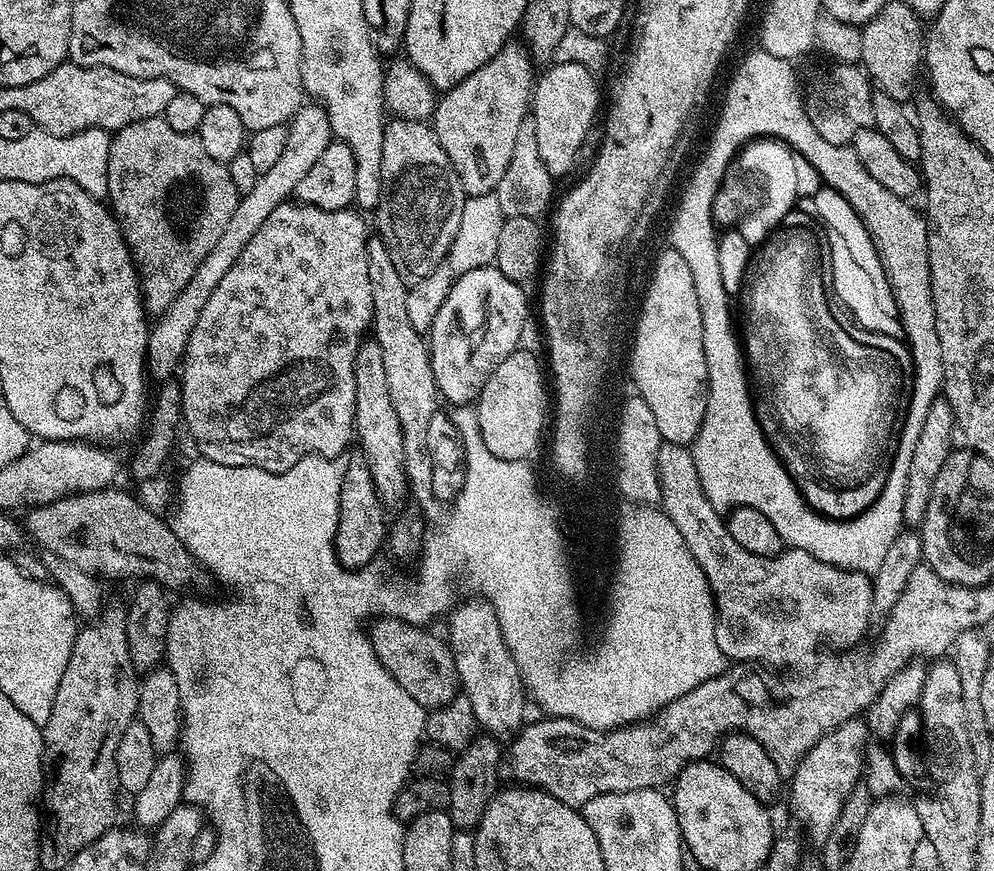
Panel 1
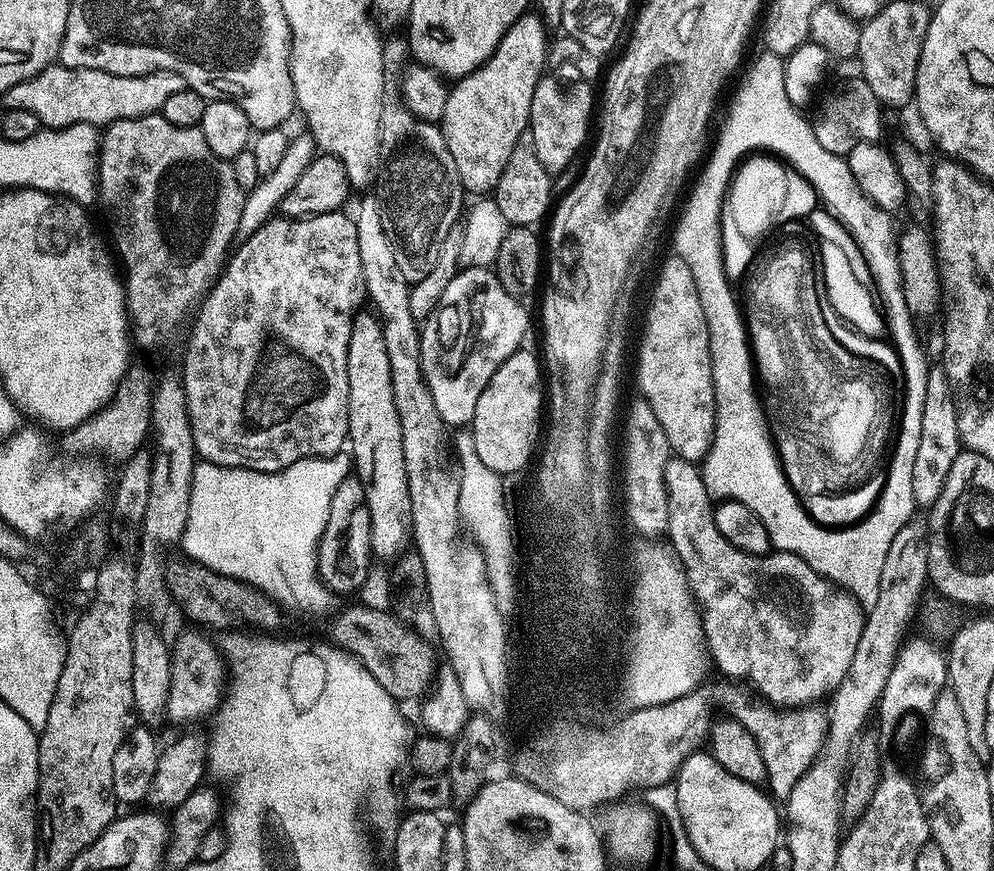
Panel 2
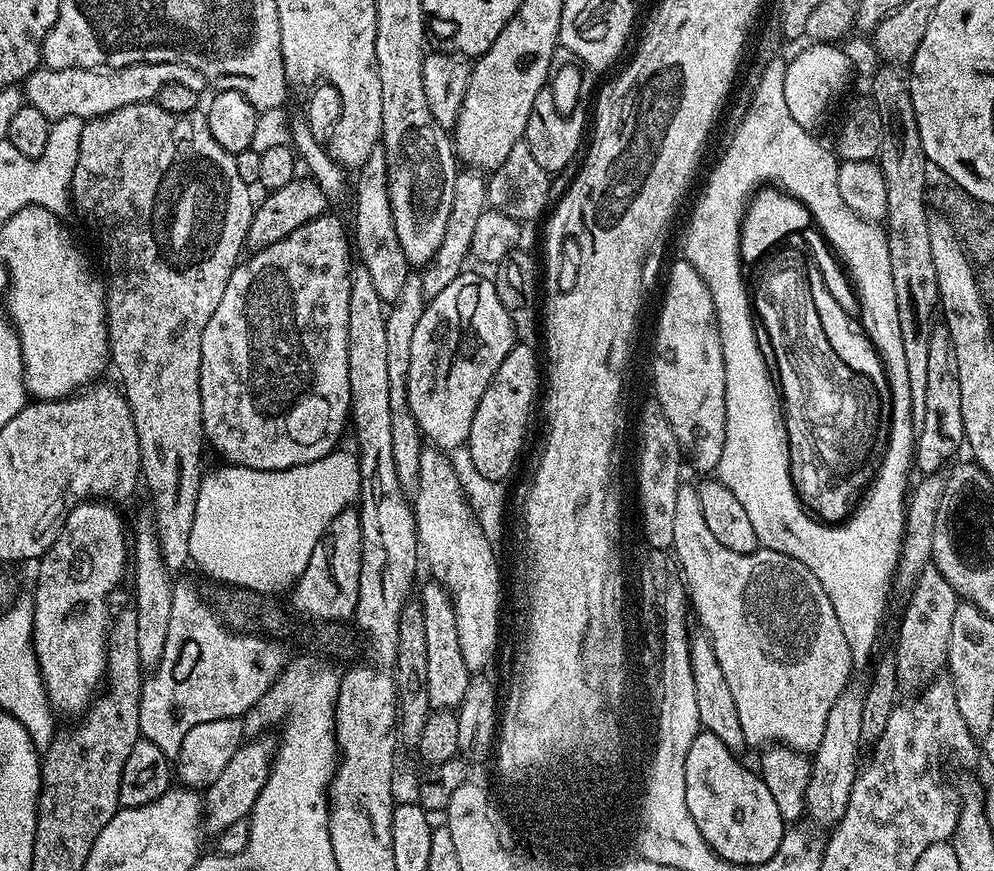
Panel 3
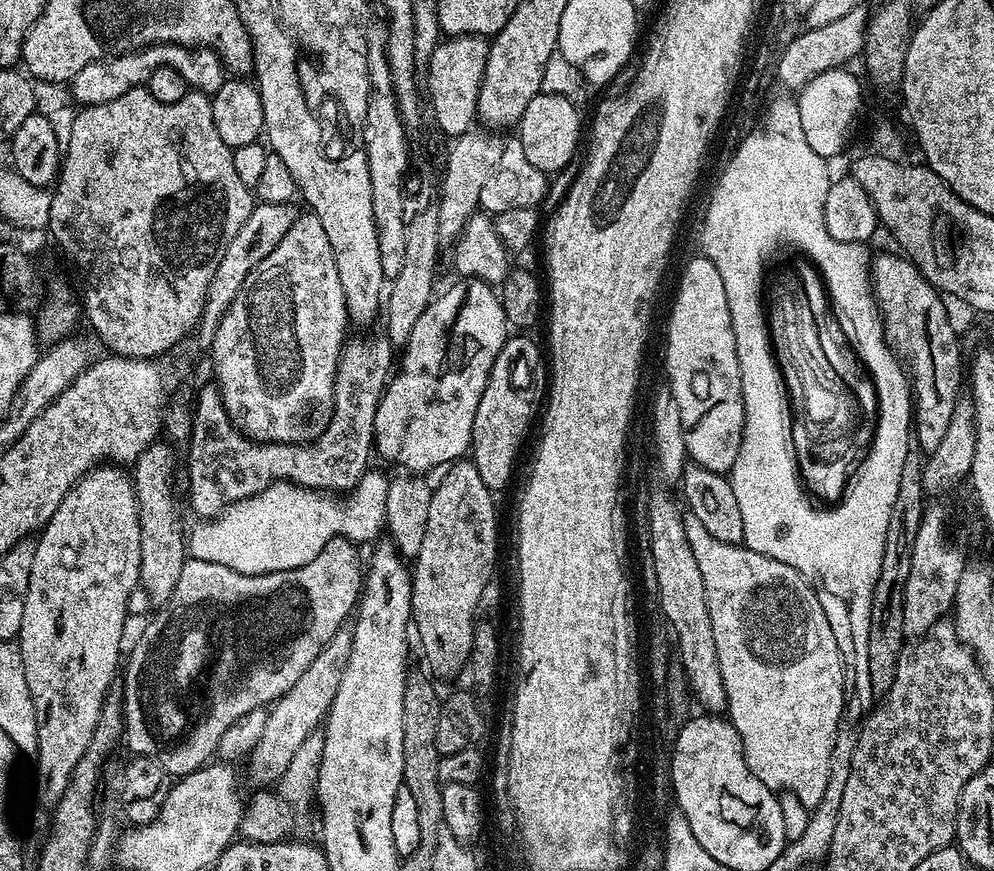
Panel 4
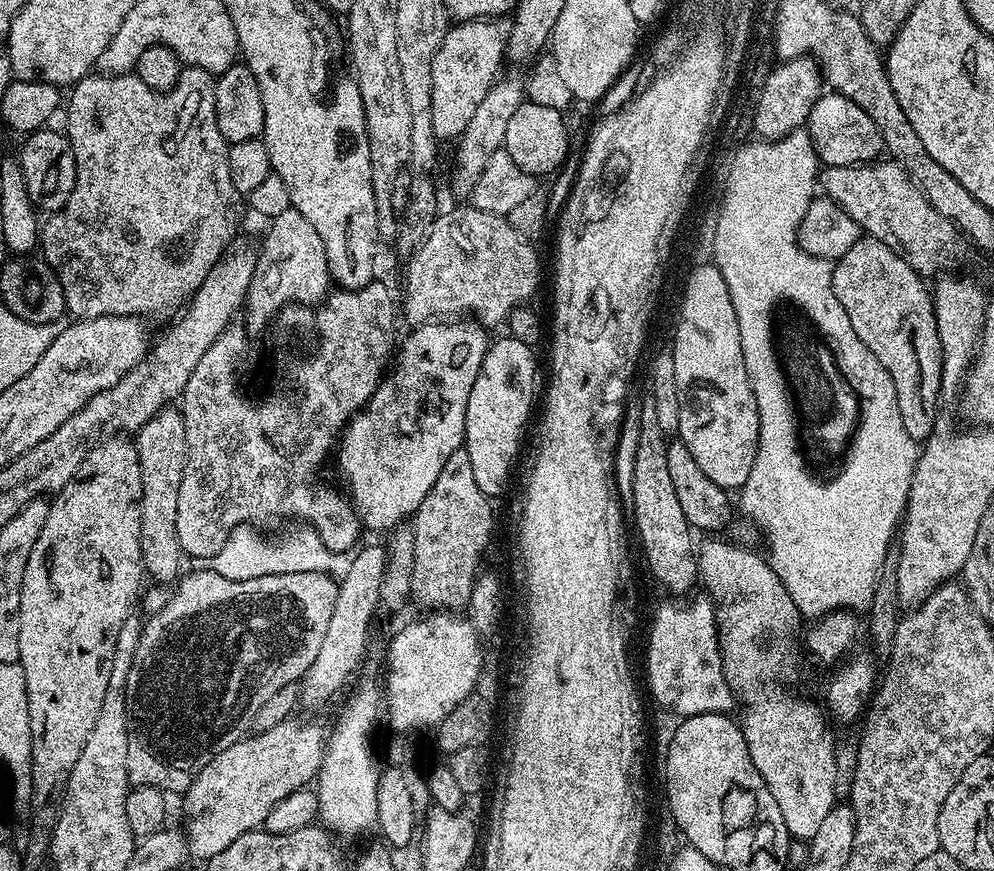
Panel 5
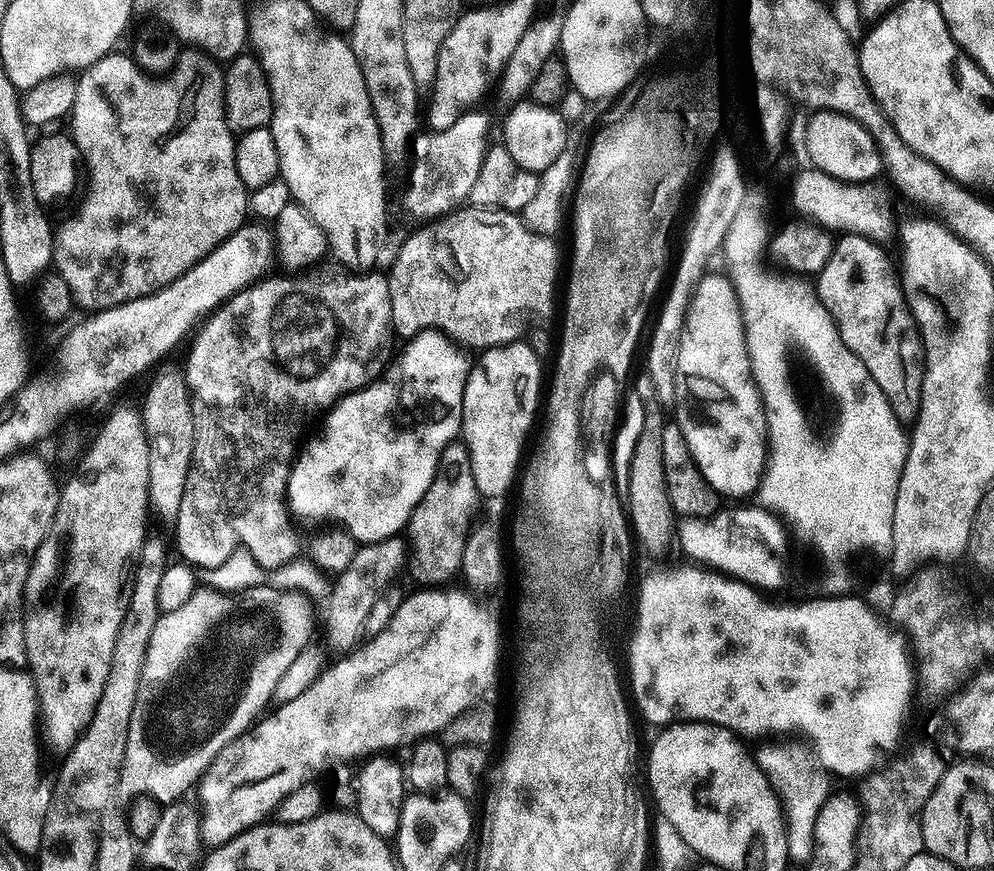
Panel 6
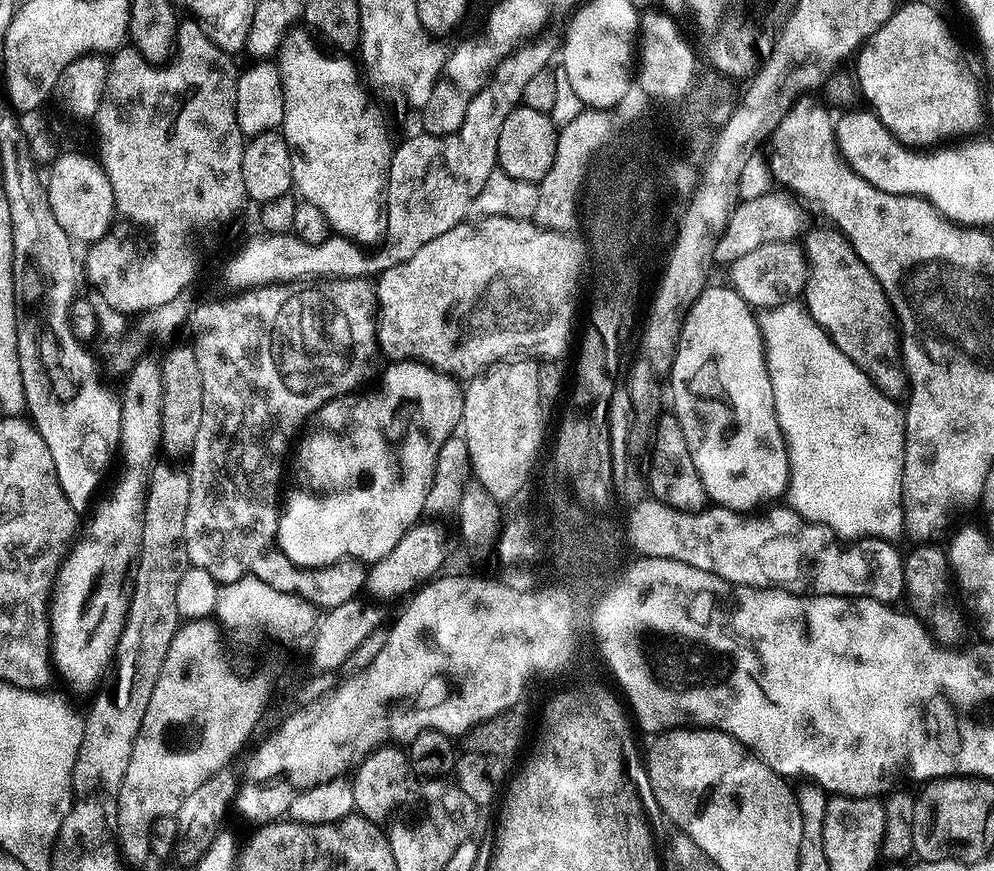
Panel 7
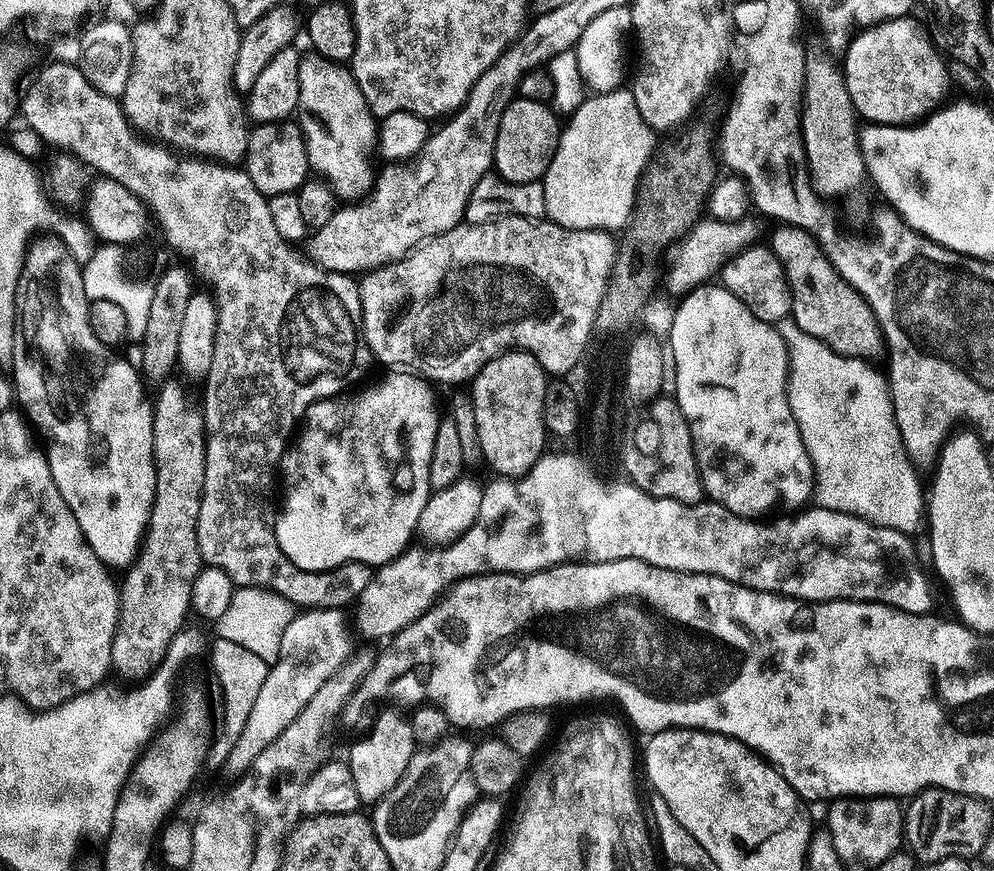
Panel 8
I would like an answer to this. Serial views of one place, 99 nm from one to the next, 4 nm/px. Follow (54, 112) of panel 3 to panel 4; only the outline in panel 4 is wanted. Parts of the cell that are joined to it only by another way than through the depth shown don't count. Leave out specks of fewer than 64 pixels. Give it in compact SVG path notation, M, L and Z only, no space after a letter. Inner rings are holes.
M154 44L143 50L133 50L123 54L113 54L103 60L90 62L90 66L82 66L78 74L70 82L72 96L77 105L101 104L114 98L122 98L126 90L147 85L154 70L159 67L169 67L182 74L189 89L206 93L218 91L226 79L226 69L220 60L220 55L210 48L190 49L182 44Z

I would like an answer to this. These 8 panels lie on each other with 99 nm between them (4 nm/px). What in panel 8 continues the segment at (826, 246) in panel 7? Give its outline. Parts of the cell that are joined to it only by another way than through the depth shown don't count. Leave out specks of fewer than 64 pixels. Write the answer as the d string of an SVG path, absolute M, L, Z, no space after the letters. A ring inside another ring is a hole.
M791 226L777 227L770 247L784 263L792 289L790 316L802 331L813 335L842 356L876 362L886 352L886 341L872 305L828 260L819 241L809 232Z

